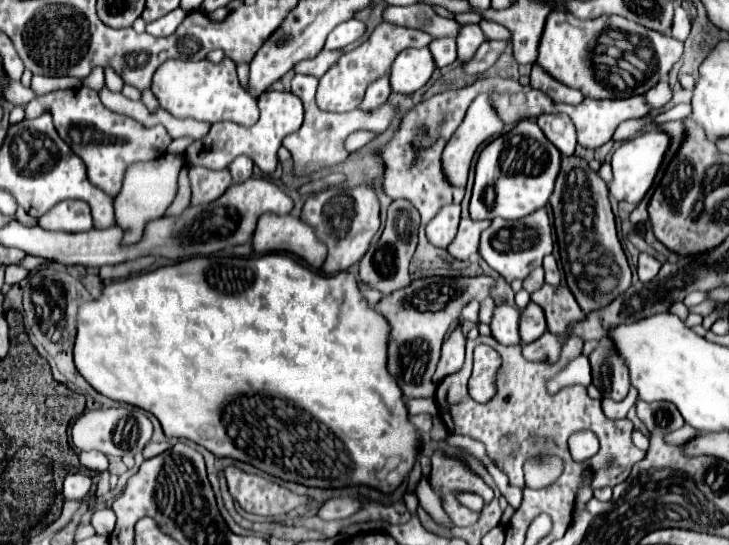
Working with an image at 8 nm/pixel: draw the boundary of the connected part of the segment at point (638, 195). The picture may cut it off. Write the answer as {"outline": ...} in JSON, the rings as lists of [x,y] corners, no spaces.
{"outline":[[[654,129],[654,131],[646,131],[630,141],[624,141],[612,155],[612,171],[614,171],[614,181],[608,185],[610,195],[616,197],[618,201],[628,201],[638,205],[642,201],[642,197],[646,195],[646,191],[650,189],[662,161],[664,155],[670,147],[670,135],[666,131]]]}

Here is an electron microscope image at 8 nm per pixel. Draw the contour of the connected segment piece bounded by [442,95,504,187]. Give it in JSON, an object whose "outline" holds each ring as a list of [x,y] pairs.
{"outline":[[[480,95],[476,97],[476,101],[470,105],[462,125],[456,129],[456,133],[452,135],[452,139],[446,143],[444,151],[442,151],[442,173],[446,177],[446,181],[452,187],[464,187],[466,185],[466,177],[468,177],[468,169],[470,169],[470,161],[476,153],[476,149],[490,137],[496,137],[504,131],[504,123],[496,117],[496,111],[490,107],[488,103],[488,95]]]}

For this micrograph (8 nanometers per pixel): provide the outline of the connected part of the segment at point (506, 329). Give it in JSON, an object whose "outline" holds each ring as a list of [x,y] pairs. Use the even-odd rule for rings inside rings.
{"outline":[[[498,305],[494,309],[490,329],[492,337],[502,343],[502,345],[518,345],[520,335],[518,335],[518,321],[520,321],[520,311],[510,305]]]}

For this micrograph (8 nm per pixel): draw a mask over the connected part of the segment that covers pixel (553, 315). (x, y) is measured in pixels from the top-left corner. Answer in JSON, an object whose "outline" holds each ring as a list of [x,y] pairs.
{"outline":[[[546,283],[542,289],[532,293],[532,301],[544,309],[550,333],[564,333],[570,323],[584,319],[574,295],[564,285],[552,287]]]}

